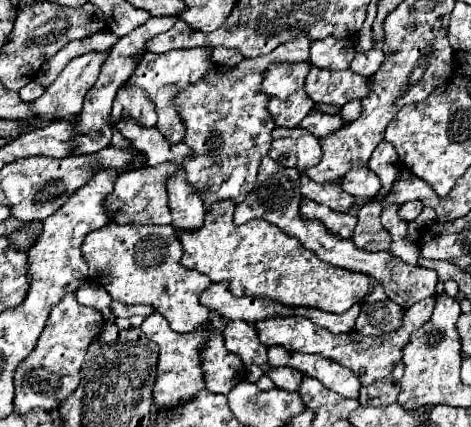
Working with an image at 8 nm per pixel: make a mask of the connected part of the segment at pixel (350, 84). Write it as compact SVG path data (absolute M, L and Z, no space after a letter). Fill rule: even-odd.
M311 67L307 79L305 79L305 93L315 103L327 103L327 105L339 105L343 107L349 101L361 101L369 95L369 89L373 87L373 81L367 77L361 77L353 71L327 71Z

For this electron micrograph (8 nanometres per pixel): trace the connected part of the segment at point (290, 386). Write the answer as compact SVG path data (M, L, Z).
M277 367L267 375L273 379L273 383L279 389L285 389L285 391L299 391L299 385L303 381L301 371L295 371L295 369L289 369L289 367L281 367L281 369Z

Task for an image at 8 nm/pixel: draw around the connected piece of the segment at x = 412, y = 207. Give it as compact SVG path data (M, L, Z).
M407 201L407 203L399 205L399 217L409 223L409 221L413 221L421 213L421 209L423 209L423 203L419 203L419 201Z

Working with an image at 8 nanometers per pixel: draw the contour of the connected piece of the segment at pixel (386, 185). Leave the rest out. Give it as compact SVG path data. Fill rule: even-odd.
M381 141L369 159L369 167L377 173L377 177L381 181L382 188L376 196L376 199L381 201L391 190L391 183L395 181L395 175L399 171L399 161L395 155L395 149L387 141Z

